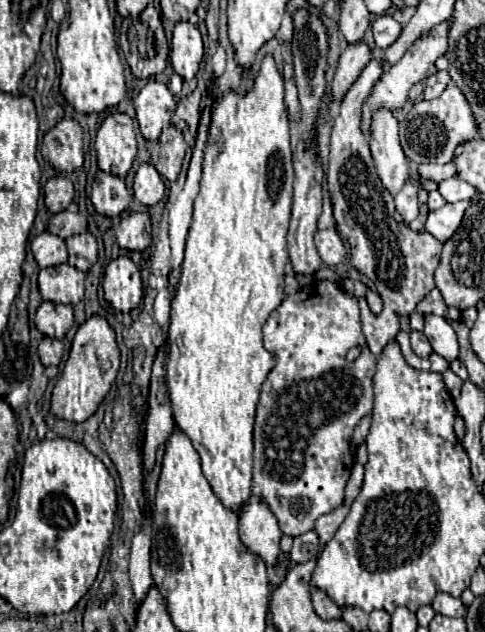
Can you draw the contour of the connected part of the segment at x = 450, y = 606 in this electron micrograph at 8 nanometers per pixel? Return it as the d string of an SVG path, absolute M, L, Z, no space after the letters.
M444 592L436 594L432 606L438 614L444 614L444 616L464 616L466 614L466 608L460 602L460 598L454 598L454 596L444 594Z

